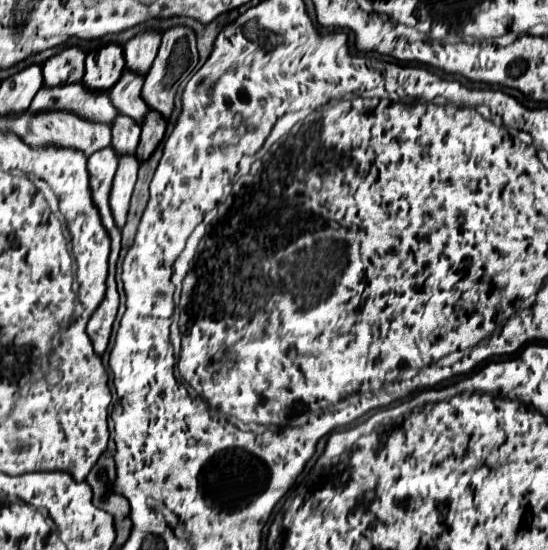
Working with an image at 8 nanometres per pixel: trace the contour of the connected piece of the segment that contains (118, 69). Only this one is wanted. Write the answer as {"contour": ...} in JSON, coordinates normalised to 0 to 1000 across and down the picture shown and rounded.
{"contour":[[[193,80],[157,102],[153,149],[168,164],[201,164],[226,127],[226,91],[219,80]]]}

